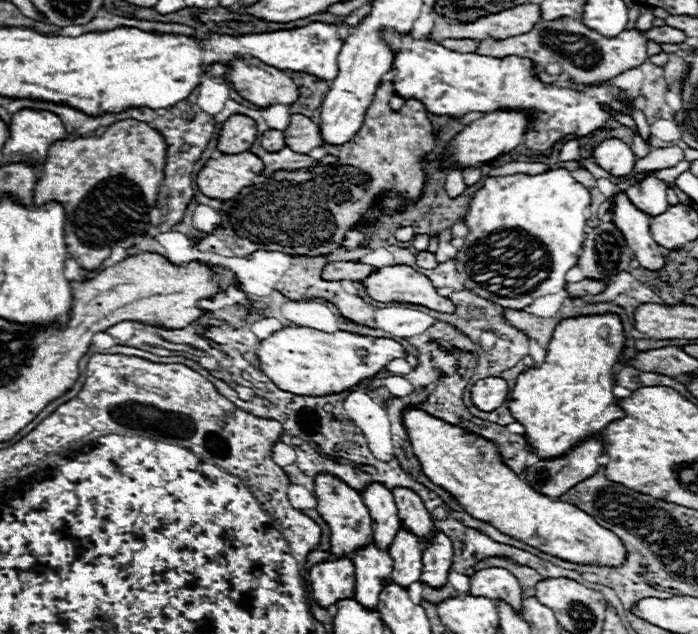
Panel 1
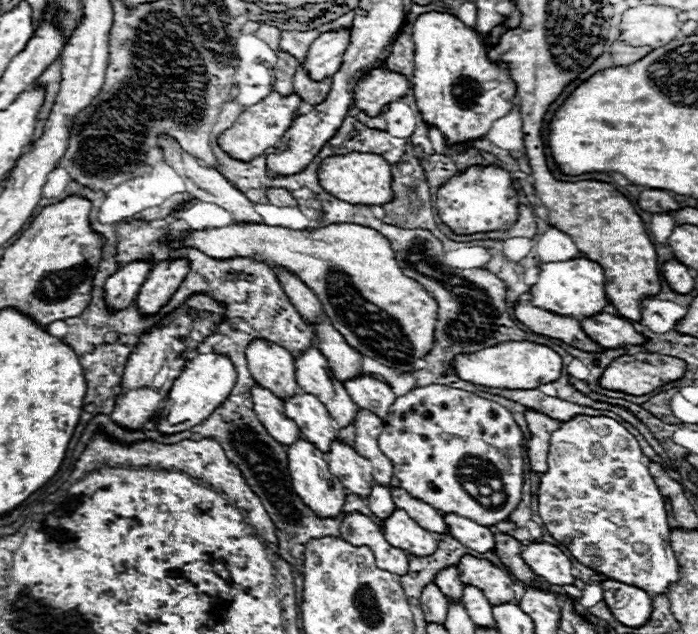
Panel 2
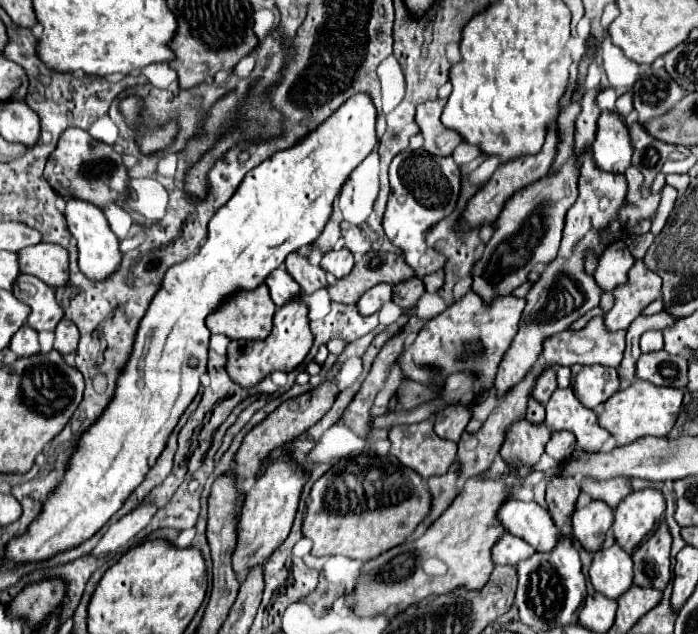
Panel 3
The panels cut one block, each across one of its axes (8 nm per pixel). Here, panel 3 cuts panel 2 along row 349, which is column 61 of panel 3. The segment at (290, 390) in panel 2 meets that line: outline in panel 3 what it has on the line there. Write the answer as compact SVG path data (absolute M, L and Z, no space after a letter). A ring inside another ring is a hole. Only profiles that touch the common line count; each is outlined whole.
M34 244L18 252L18 266L24 274L32 274L48 286L64 286L68 282L68 252L58 244Z

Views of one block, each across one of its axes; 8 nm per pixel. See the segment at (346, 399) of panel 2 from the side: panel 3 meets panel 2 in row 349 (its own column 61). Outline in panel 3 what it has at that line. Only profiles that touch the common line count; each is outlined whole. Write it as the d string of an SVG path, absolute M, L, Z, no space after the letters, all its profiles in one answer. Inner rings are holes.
M22 274L14 282L14 296L30 306L28 324L42 332L42 330L54 330L58 322L62 320L64 312L58 306L54 298L54 288L46 286L42 280L30 274Z

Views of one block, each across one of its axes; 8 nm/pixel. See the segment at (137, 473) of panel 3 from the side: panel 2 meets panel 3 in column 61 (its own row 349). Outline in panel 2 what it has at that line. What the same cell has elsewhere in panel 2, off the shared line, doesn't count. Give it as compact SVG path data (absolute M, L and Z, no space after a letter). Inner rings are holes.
M502 342L492 348L484 348L474 354L458 356L454 360L456 372L462 380L490 386L490 388L510 388L510 390L534 390L542 384L556 382L562 374L562 358L552 348L534 342Z

